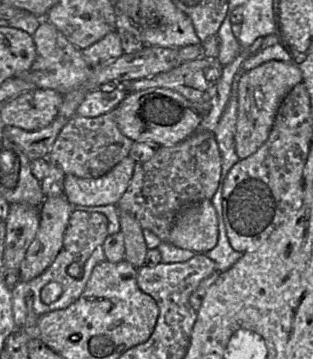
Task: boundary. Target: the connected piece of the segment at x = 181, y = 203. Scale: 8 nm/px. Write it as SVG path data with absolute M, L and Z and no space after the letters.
M197 131L171 146L159 146L147 161L136 162L129 185L117 207L129 213L143 229L168 241L178 214L202 200L211 200L219 187L222 158L215 132Z

